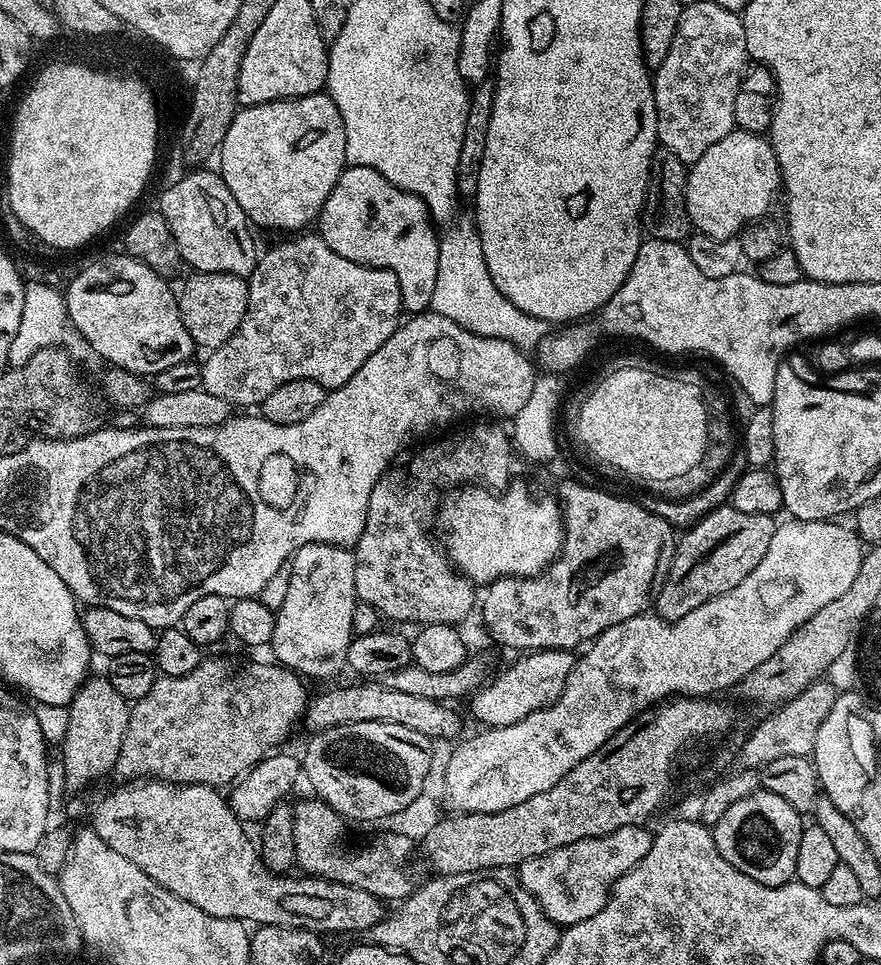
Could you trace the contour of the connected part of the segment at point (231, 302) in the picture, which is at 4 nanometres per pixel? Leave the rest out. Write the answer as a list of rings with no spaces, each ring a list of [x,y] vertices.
[[[221,272],[193,273],[179,291],[180,313],[193,343],[204,350],[224,345],[242,322],[248,305],[248,282],[243,276]]]

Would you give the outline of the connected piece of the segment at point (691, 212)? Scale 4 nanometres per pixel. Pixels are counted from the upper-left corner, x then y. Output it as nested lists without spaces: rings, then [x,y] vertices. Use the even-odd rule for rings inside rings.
[[[734,130],[688,168],[684,197],[691,227],[699,235],[731,240],[749,224],[763,221],[781,192],[780,167],[771,143],[759,132]]]

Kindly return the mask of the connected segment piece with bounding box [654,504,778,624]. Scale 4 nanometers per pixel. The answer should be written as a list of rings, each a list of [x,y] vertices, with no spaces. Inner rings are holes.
[[[731,504],[724,505],[699,520],[677,541],[675,556],[666,574],[668,578],[654,598],[657,616],[676,624],[703,602],[738,586],[762,562],[777,527],[775,517],[743,513]]]

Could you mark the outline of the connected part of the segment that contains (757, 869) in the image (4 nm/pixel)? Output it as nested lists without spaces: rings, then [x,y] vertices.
[[[763,790],[750,794],[750,798],[742,798],[710,831],[722,858],[734,866],[734,870],[742,870],[746,878],[754,878],[754,882],[762,882],[766,886],[782,886],[794,880],[798,866],[798,842],[802,842],[806,824],[801,813],[790,806],[790,802],[778,798],[778,794]]]

